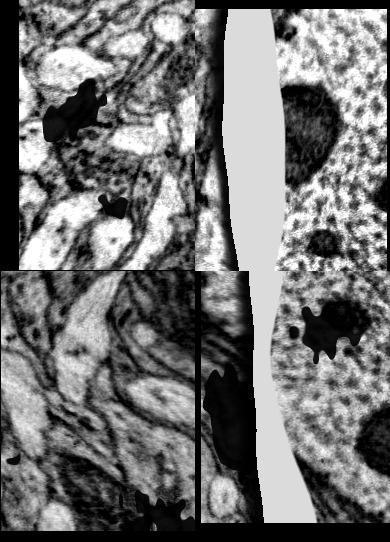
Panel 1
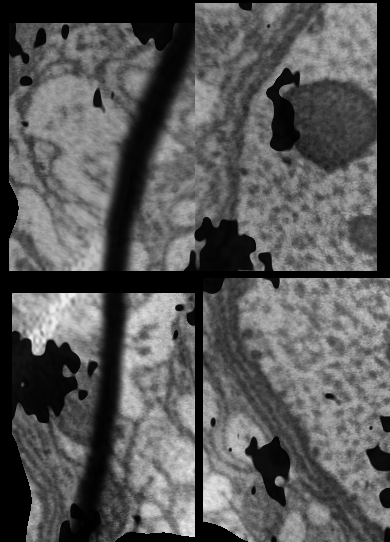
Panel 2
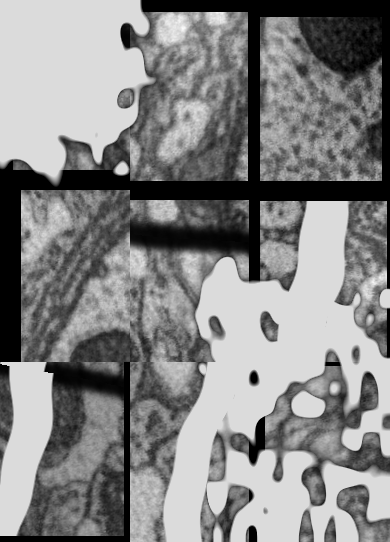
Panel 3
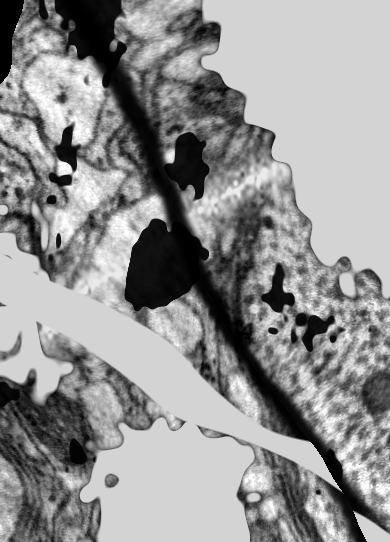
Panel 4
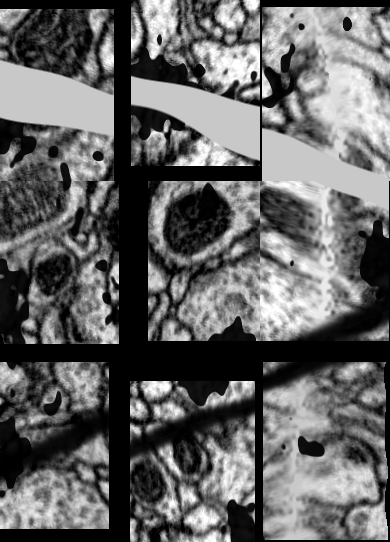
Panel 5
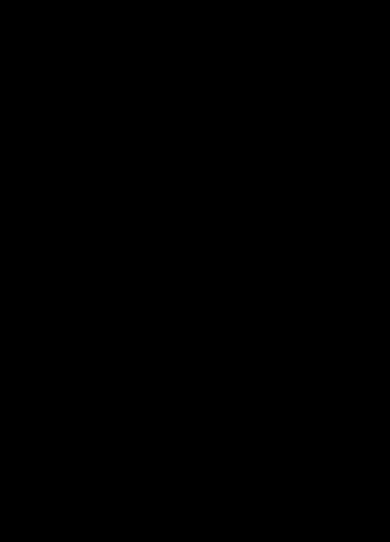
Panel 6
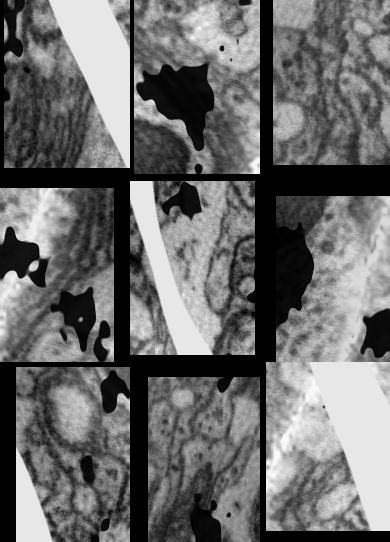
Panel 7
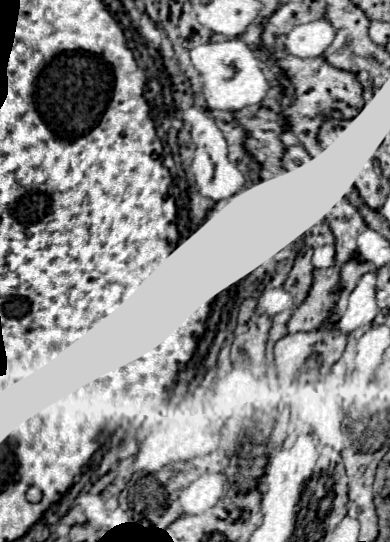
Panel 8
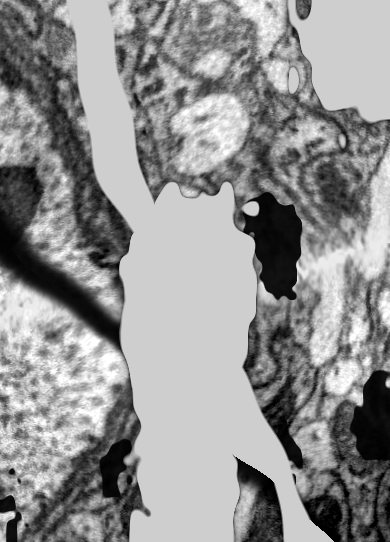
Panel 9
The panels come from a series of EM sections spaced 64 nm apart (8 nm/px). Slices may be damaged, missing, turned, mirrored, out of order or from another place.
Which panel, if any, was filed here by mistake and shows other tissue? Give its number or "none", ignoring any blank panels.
5

